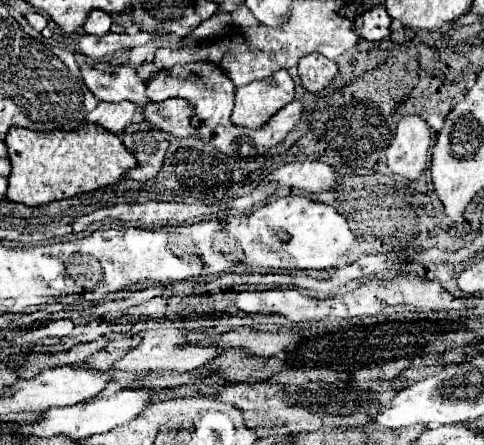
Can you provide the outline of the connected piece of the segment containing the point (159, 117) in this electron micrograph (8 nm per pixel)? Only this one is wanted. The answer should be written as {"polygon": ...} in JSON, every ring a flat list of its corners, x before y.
{"polygon":[[174,98,174,100,150,104,150,106,144,106,142,114,152,126,156,126,156,128,160,128,172,136,184,138,184,136,194,134,192,124,190,124,192,108,186,100]]}

